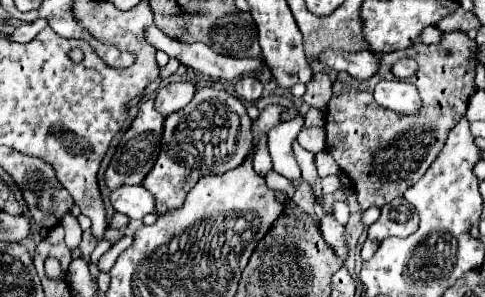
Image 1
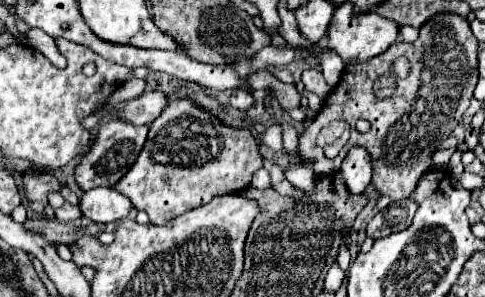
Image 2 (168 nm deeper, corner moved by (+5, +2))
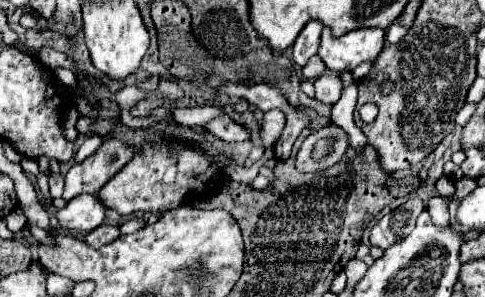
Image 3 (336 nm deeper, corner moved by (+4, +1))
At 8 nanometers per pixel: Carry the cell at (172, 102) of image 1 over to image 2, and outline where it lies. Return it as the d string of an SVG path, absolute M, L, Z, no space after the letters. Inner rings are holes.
M149 91L139 95L139 99L133 99L127 103L127 107L119 113L121 119L127 119L131 123L143 123L149 125L153 123L155 117L161 115L161 111L167 107L169 99L161 91Z

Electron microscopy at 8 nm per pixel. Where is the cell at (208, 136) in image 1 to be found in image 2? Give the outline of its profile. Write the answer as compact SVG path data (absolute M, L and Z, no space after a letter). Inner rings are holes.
M175 99L149 125L149 137L139 159L115 189L129 197L135 209L145 211L153 225L165 225L205 205L215 195L237 193L251 185L253 173L263 167L259 147L259 139L251 129L221 123L193 99Z

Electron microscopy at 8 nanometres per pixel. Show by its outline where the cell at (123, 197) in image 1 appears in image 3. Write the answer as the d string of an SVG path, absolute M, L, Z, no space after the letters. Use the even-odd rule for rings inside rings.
M80 194L58 210L58 224L68 230L90 232L104 222L106 206L92 194Z

